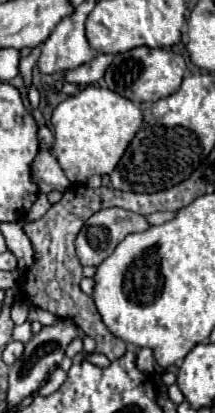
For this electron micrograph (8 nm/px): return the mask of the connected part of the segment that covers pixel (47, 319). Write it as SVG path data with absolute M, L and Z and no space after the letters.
M31 308L28 315L28 321L31 323L34 321L40 322L43 326L50 326L58 321L58 318L40 308Z

